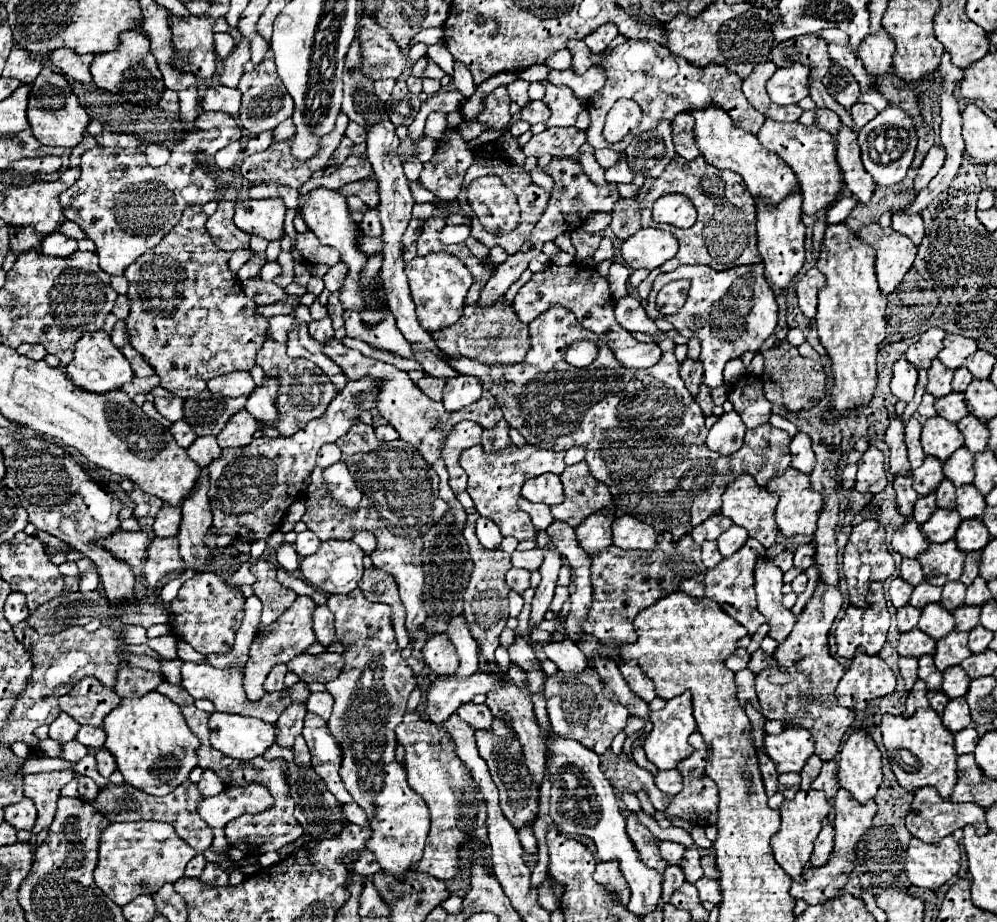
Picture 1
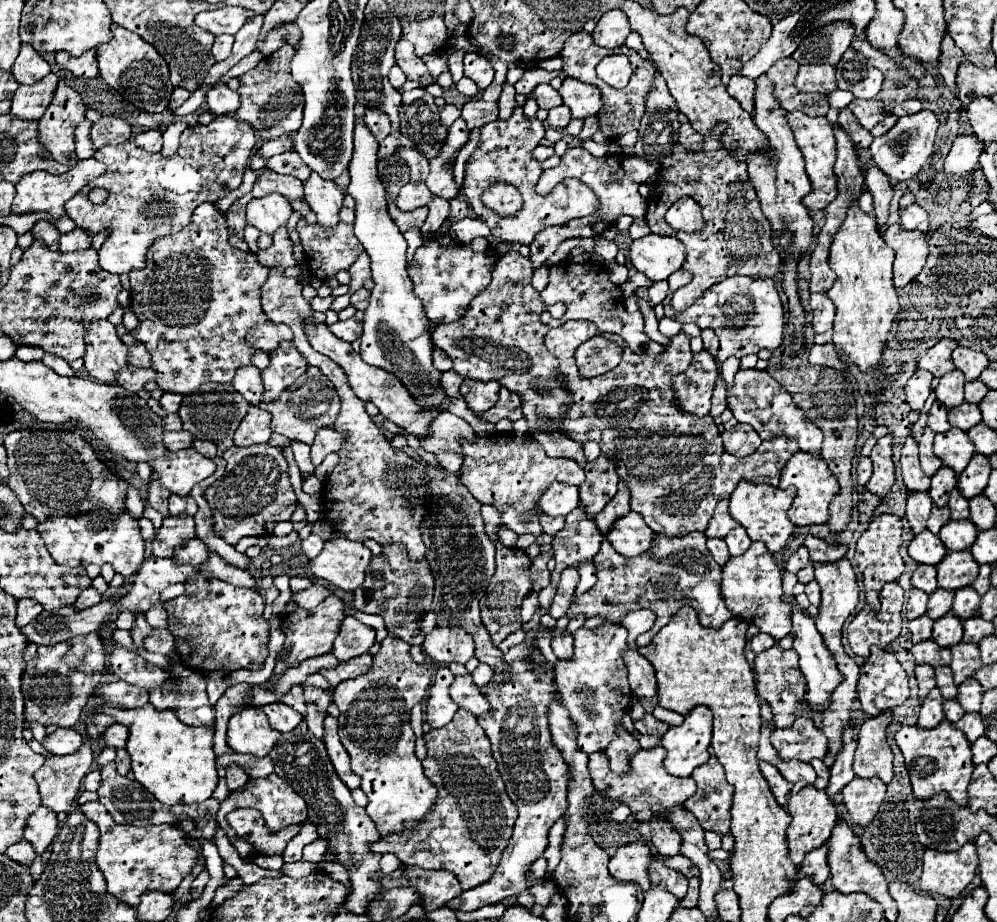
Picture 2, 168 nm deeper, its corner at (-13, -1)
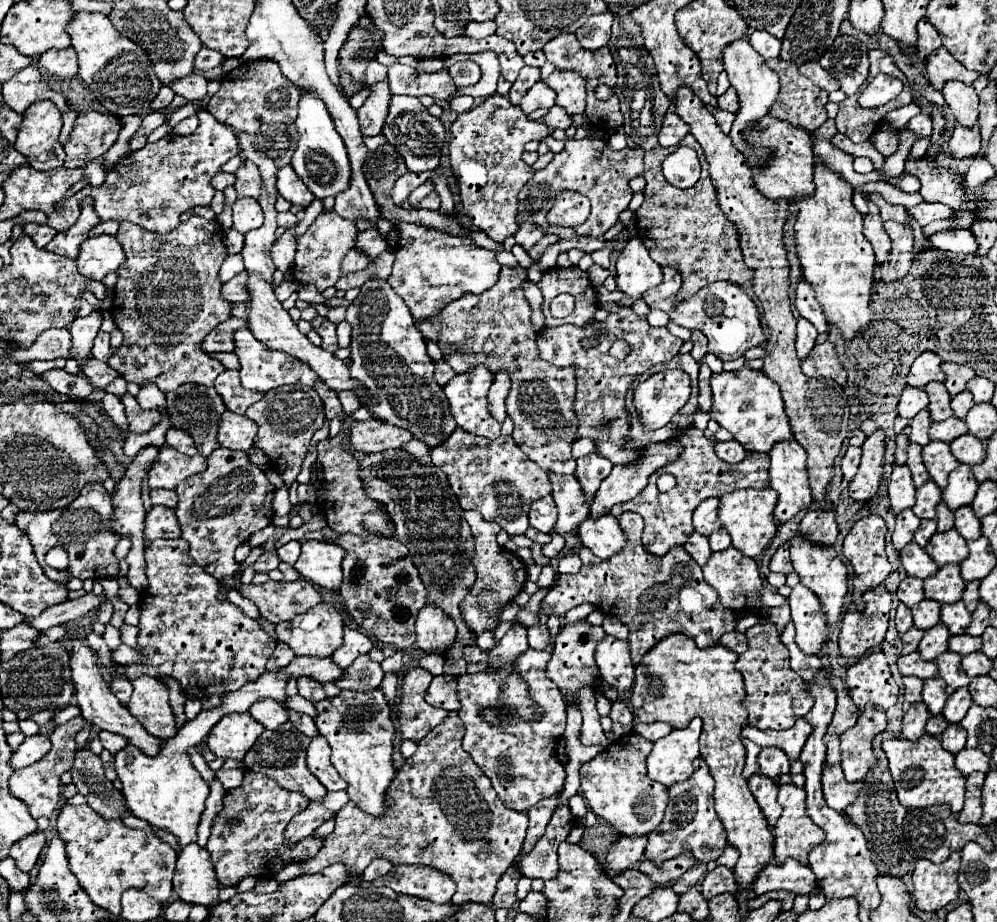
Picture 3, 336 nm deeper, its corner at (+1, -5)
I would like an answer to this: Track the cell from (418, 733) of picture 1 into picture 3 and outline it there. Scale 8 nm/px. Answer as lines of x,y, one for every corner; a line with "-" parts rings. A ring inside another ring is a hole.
450,713
446,721
434,727
418,743
418,751
408,759
408,763
398,769
394,787
390,789
390,811
384,817
372,817
360,813
360,809
352,801
348,801
334,815
336,827
324,839
318,855
300,863
302,873
312,875
328,865
342,863
348,869
348,877
354,879
354,875
360,875
372,863
372,859
384,857
392,865
426,865
450,875
450,879
456,883
456,895
452,897
454,903
490,903
498,879
502,877
506,867
516,859
522,847
528,829
528,817
504,807
504,803
492,789
490,779
472,761
472,757
462,751
462,735
464,723
456,713
-
438,781
444,783
442,789
438,789

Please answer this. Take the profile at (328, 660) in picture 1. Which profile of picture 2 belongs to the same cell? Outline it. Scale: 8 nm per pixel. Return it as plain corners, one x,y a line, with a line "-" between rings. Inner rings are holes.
364,653
360,657
354,657
350,661
340,663
336,669
328,669
328,671
320,671
320,673
330,681
332,687
336,687
342,681
356,679
358,675
364,675
366,671
370,671
370,667
372,667
372,655

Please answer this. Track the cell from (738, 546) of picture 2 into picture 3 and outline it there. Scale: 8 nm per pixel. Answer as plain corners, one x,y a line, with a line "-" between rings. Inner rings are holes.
720,529
714,535
710,535
710,547
712,547
712,551
726,551
730,545
732,543
730,543
730,535
728,535
726,529

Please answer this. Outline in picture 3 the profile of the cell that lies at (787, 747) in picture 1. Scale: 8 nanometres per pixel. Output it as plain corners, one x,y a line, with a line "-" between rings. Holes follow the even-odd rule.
798,719
790,729
784,729
784,731
774,731
774,729
760,731
752,725
746,725
742,729
742,737
750,739
752,743
756,743
760,747
782,749
790,761
796,761
800,757
800,751
802,751
808,735
810,735
810,723
806,719

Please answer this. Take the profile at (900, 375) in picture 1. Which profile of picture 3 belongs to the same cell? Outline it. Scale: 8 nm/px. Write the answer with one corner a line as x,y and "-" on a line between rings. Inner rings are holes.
906,385
904,391
902,391
902,395
900,395
898,415
900,415
900,417
906,417
906,419
912,419
918,411
922,411
922,409
926,409
926,407
928,407
926,391

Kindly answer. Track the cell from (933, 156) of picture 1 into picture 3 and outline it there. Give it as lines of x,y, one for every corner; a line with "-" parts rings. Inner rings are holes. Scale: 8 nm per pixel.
978,123
972,127
972,131
966,131
966,127
956,125
954,133
948,141
948,149
950,149
952,159
974,157
980,151
980,127
978,127

